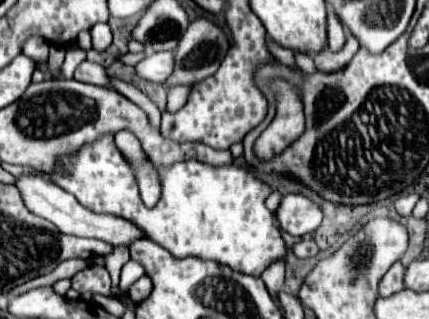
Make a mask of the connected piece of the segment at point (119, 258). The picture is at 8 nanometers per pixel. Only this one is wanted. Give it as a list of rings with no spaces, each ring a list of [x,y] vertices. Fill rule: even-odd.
[[[125,246],[115,247],[115,251],[111,255],[105,255],[105,261],[107,261],[107,271],[111,273],[111,279],[113,279],[113,287],[117,289],[119,285],[121,267],[129,261],[129,249]]]

